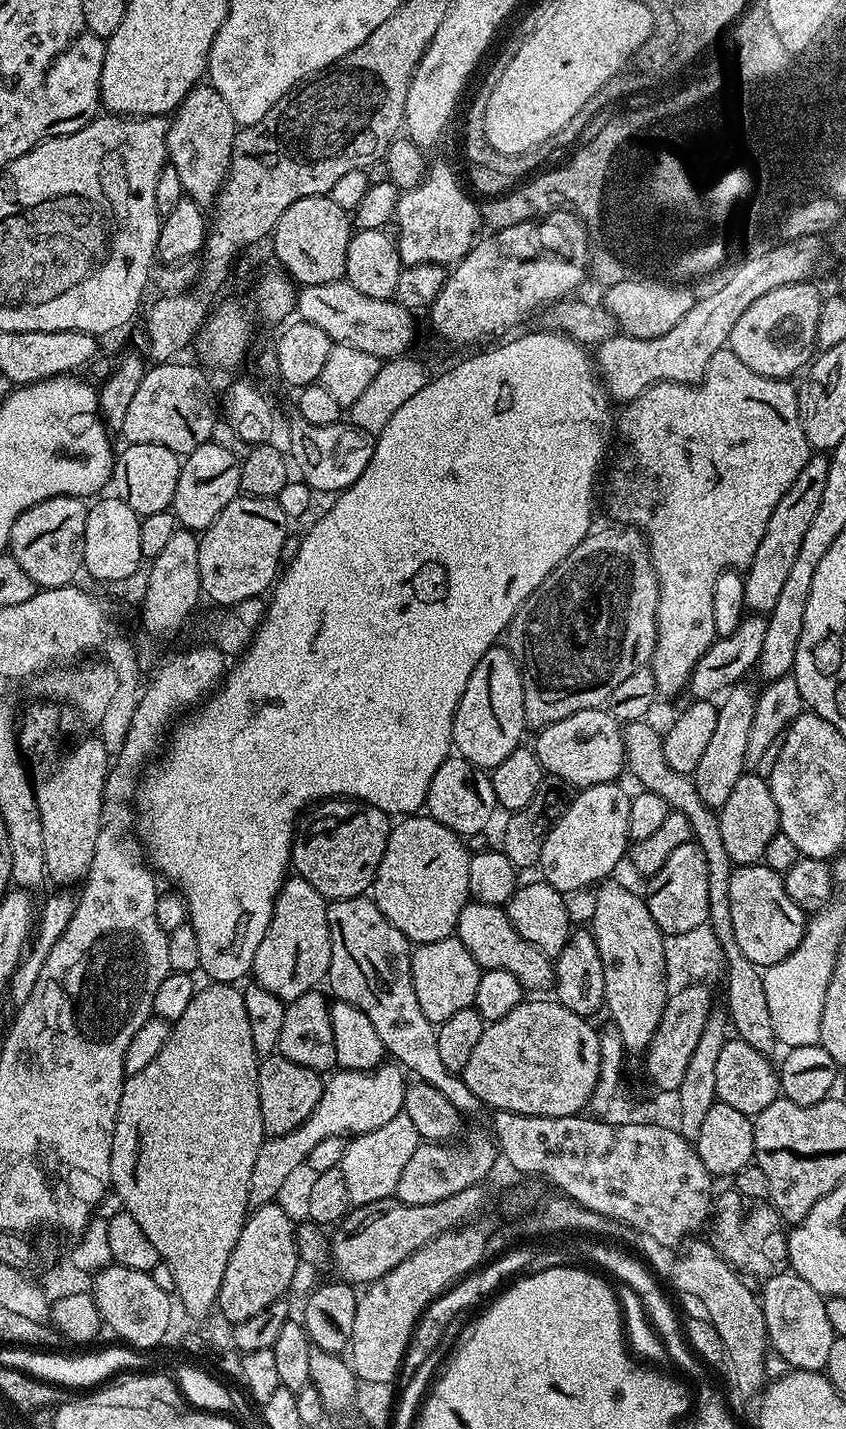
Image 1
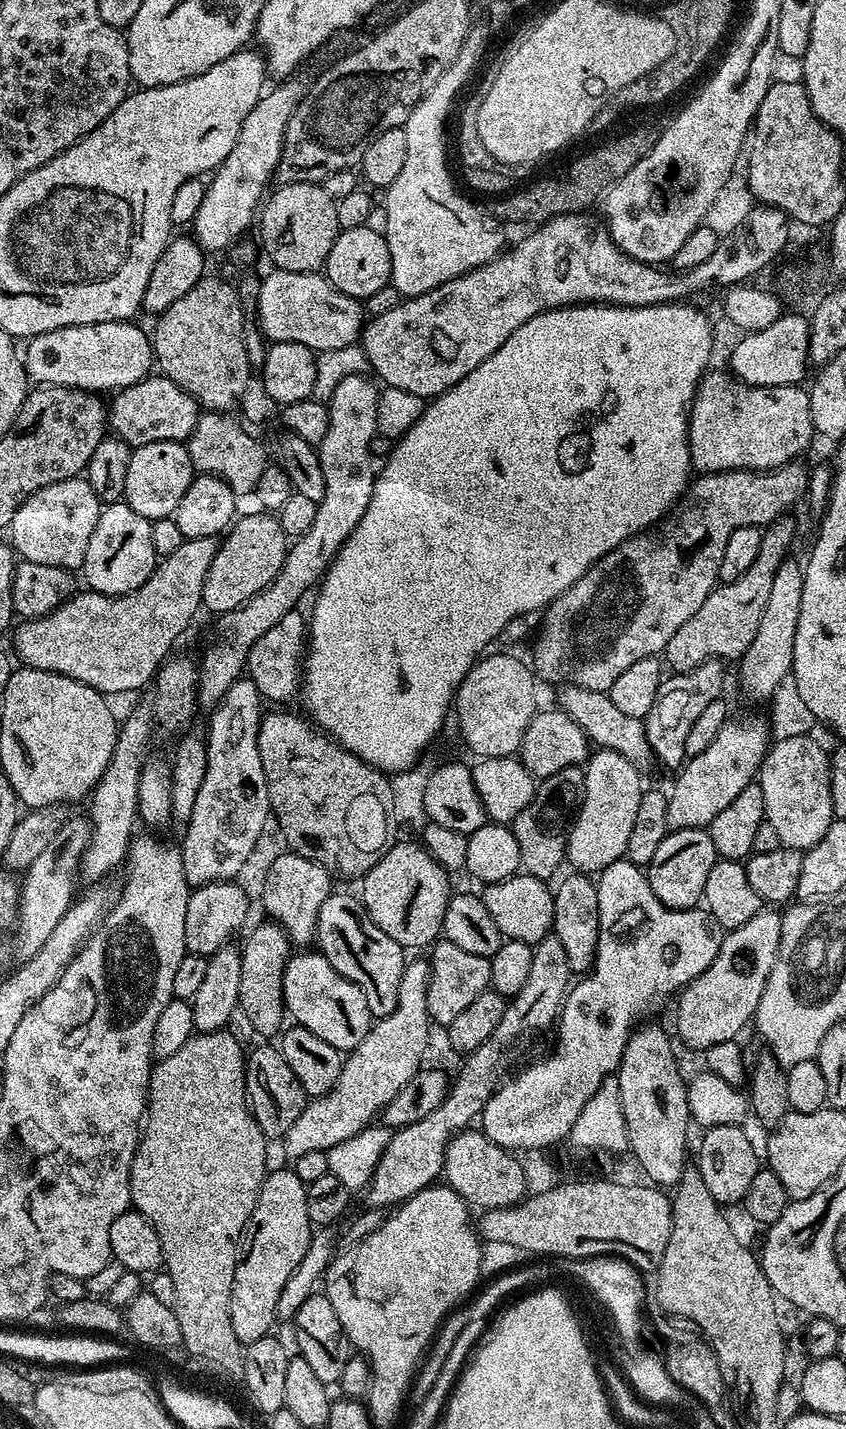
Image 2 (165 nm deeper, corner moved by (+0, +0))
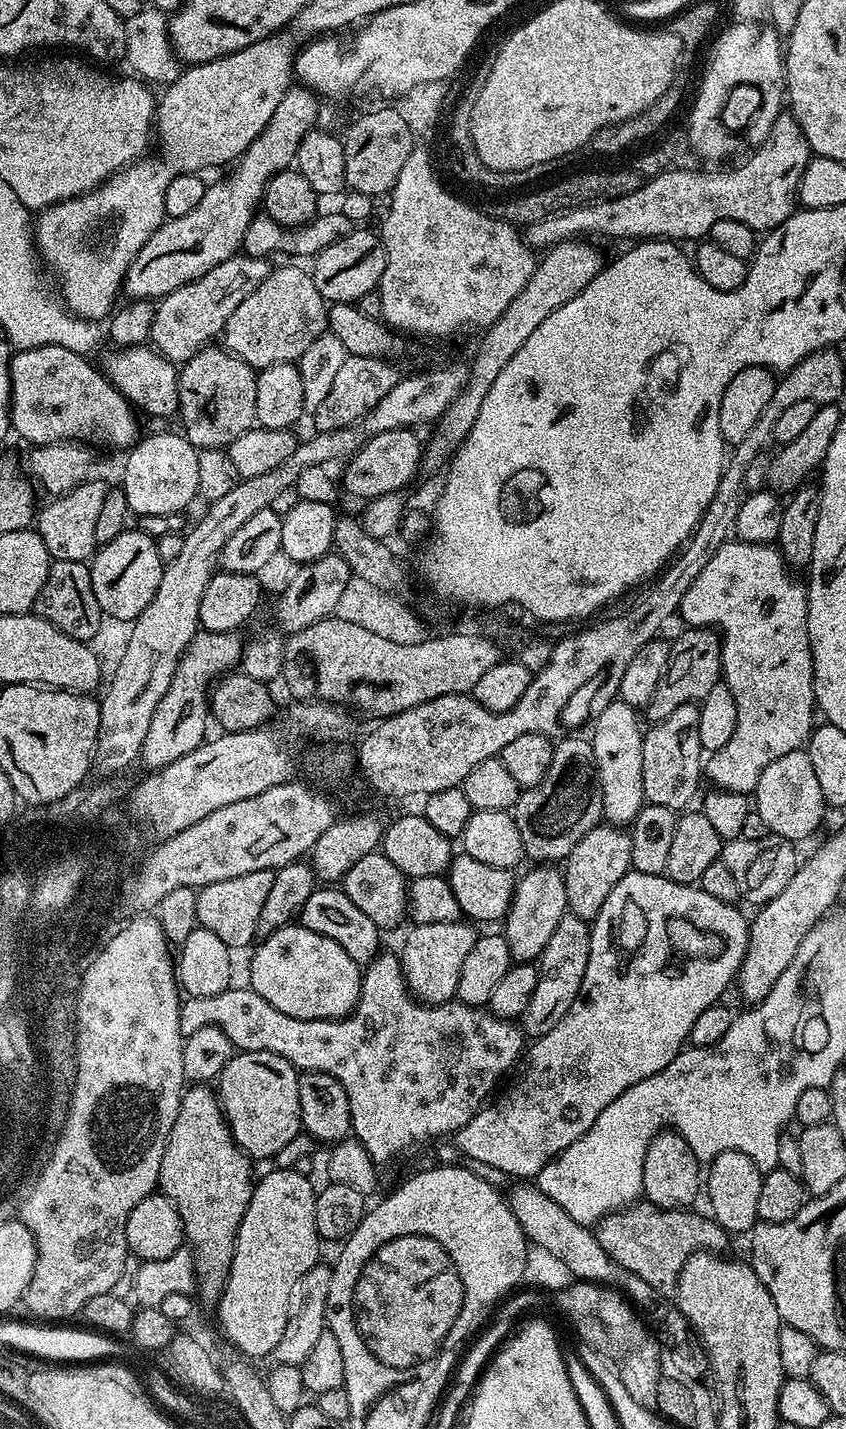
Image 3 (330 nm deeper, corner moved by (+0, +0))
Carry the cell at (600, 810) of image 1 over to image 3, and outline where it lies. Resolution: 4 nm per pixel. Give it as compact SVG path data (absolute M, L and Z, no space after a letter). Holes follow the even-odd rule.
M619 698L605 703L591 725L594 762L602 790L603 819L613 826L631 825L638 810L646 801L642 790L642 742L644 732L640 728L637 709L623 704Z

